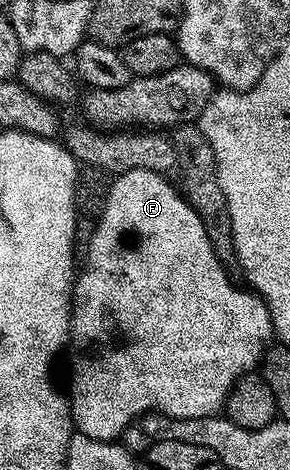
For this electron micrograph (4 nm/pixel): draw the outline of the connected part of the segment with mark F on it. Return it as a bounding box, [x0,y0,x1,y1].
[69,169,273,441]

